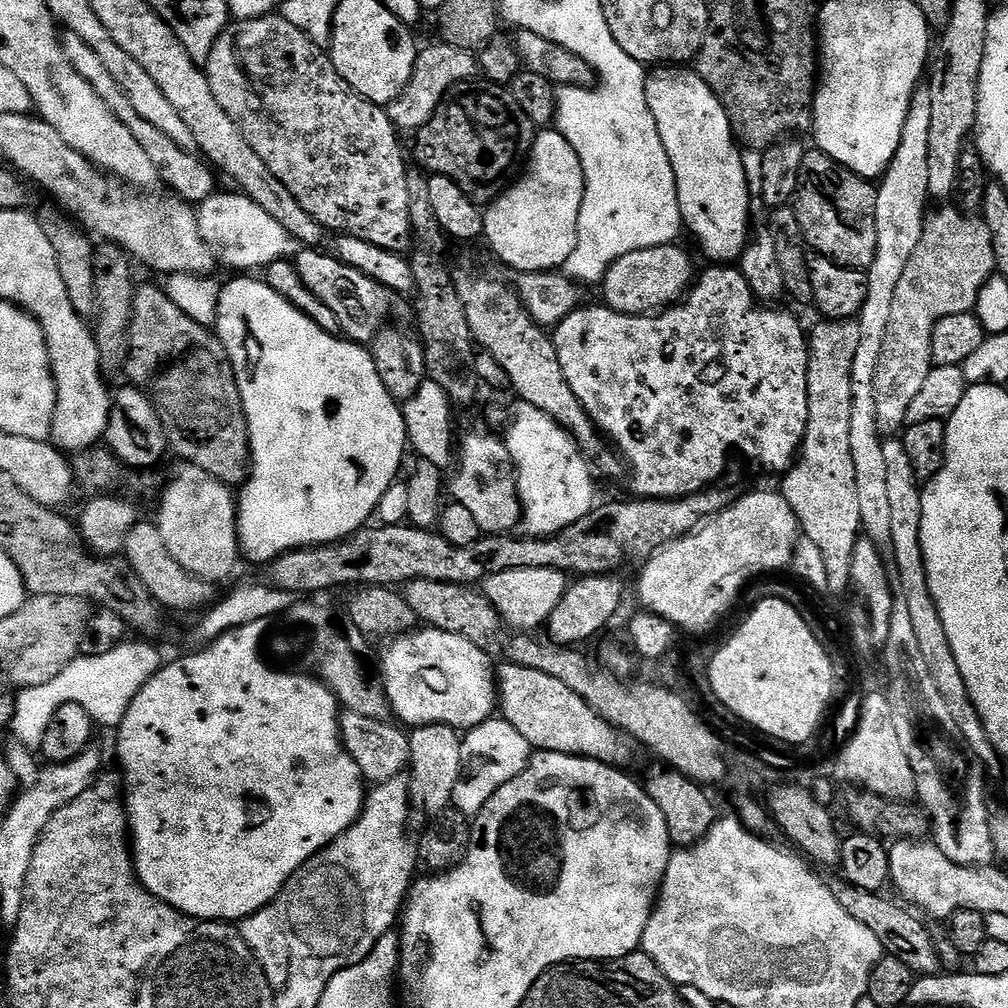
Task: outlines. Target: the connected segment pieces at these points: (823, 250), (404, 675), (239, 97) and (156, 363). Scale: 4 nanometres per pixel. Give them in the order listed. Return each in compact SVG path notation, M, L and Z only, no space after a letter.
M805 151L798 174L794 209L804 236L813 253L830 258L843 268L866 270L874 260L878 238L876 226L877 185L834 162L825 152Z
M427 626L389 639L387 644L378 676L397 721L408 726L448 724L467 730L493 719L498 708L498 676L485 649L465 636Z
M279 14L256 16L252 20L237 19L229 23L218 38L218 42L214 42L214 50L210 50L206 71L210 90L214 90L214 98L218 98L218 106L222 106L226 114L230 114L234 126L242 130L242 138L246 138L246 142L250 142L250 146L254 149L254 154L258 154L258 158L266 162L270 174L274 174L274 178L278 178L278 182L282 182L282 186L286 186L286 190L294 194L298 206L302 206L302 210L306 210L310 218L319 222L321 228L332 234L344 233L354 238L362 238L374 246L385 248L388 252L404 254L409 251L414 240L406 198L406 178L410 168L409 165L404 165L404 152L400 149L399 140L401 137L397 128L390 122L387 111L381 105L371 104L366 98L358 95L338 74L338 70L334 70L331 55L321 45L313 42L305 32L298 30L298 26L286 22L286 18Z
M140 284L132 303L132 321L128 326L128 355L122 369L128 375L127 383L144 392L162 422L168 448L176 451L179 459L212 475L229 486L243 485L250 471L248 451L248 423L232 362L228 359L224 343L212 328L204 328L194 318L186 318L174 302L164 293L163 287Z

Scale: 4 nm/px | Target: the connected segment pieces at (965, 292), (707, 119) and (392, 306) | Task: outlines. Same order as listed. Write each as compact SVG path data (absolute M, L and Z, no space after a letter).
M951 207L933 211L925 219L924 233L914 254L910 254L910 262L906 262L898 290L894 290L890 322L873 382L876 418L884 434L896 434L905 427L906 410L910 410L911 400L934 367L930 350L934 326L950 314L972 312L978 290L996 272L994 242L984 219Z
M656 66L647 73L644 81L646 98L650 106L650 114L654 114L654 122L658 122L658 134L662 137L662 146L666 146L666 154L670 158L670 166L674 170L676 197L680 207L680 218L685 229L696 235L700 248L712 262L736 262L744 252L748 242L748 211L751 210L754 197L748 190L746 170L742 166L741 149L732 135L730 118L718 102L718 98L706 86L699 74L688 66Z
M308 246L297 256L294 263L298 272L298 278L306 284L306 290L315 294L321 302L326 302L326 307L332 311L334 318L338 318L340 332L347 339L361 345L368 346L380 329L385 327L387 316L393 316L393 321L400 322L404 315L409 315L410 308L404 305L405 297L392 288L382 286L374 278L354 270L354 266L344 264L334 254L323 256L316 252L315 247Z

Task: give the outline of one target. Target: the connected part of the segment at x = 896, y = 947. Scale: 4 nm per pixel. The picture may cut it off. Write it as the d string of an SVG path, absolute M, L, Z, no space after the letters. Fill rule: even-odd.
M836 875L827 879L828 889L848 914L853 915L858 922L867 926L878 938L887 955L901 959L916 976L937 975L942 968L940 955L937 954L936 943L927 928L910 912L905 905L898 905L881 893L864 891L853 886L844 877Z

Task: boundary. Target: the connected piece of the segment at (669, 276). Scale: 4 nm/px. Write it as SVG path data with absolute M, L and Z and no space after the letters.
M673 242L662 246L650 246L646 250L634 250L622 258L618 258L605 273L602 281L604 287L603 303L615 312L625 312L631 316L643 316L653 310L663 310L679 301L694 283L692 260L684 248L679 248L679 243Z

